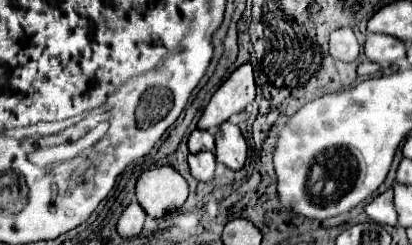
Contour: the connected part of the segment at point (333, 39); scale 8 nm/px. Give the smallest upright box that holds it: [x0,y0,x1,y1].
[330,27,360,61]

